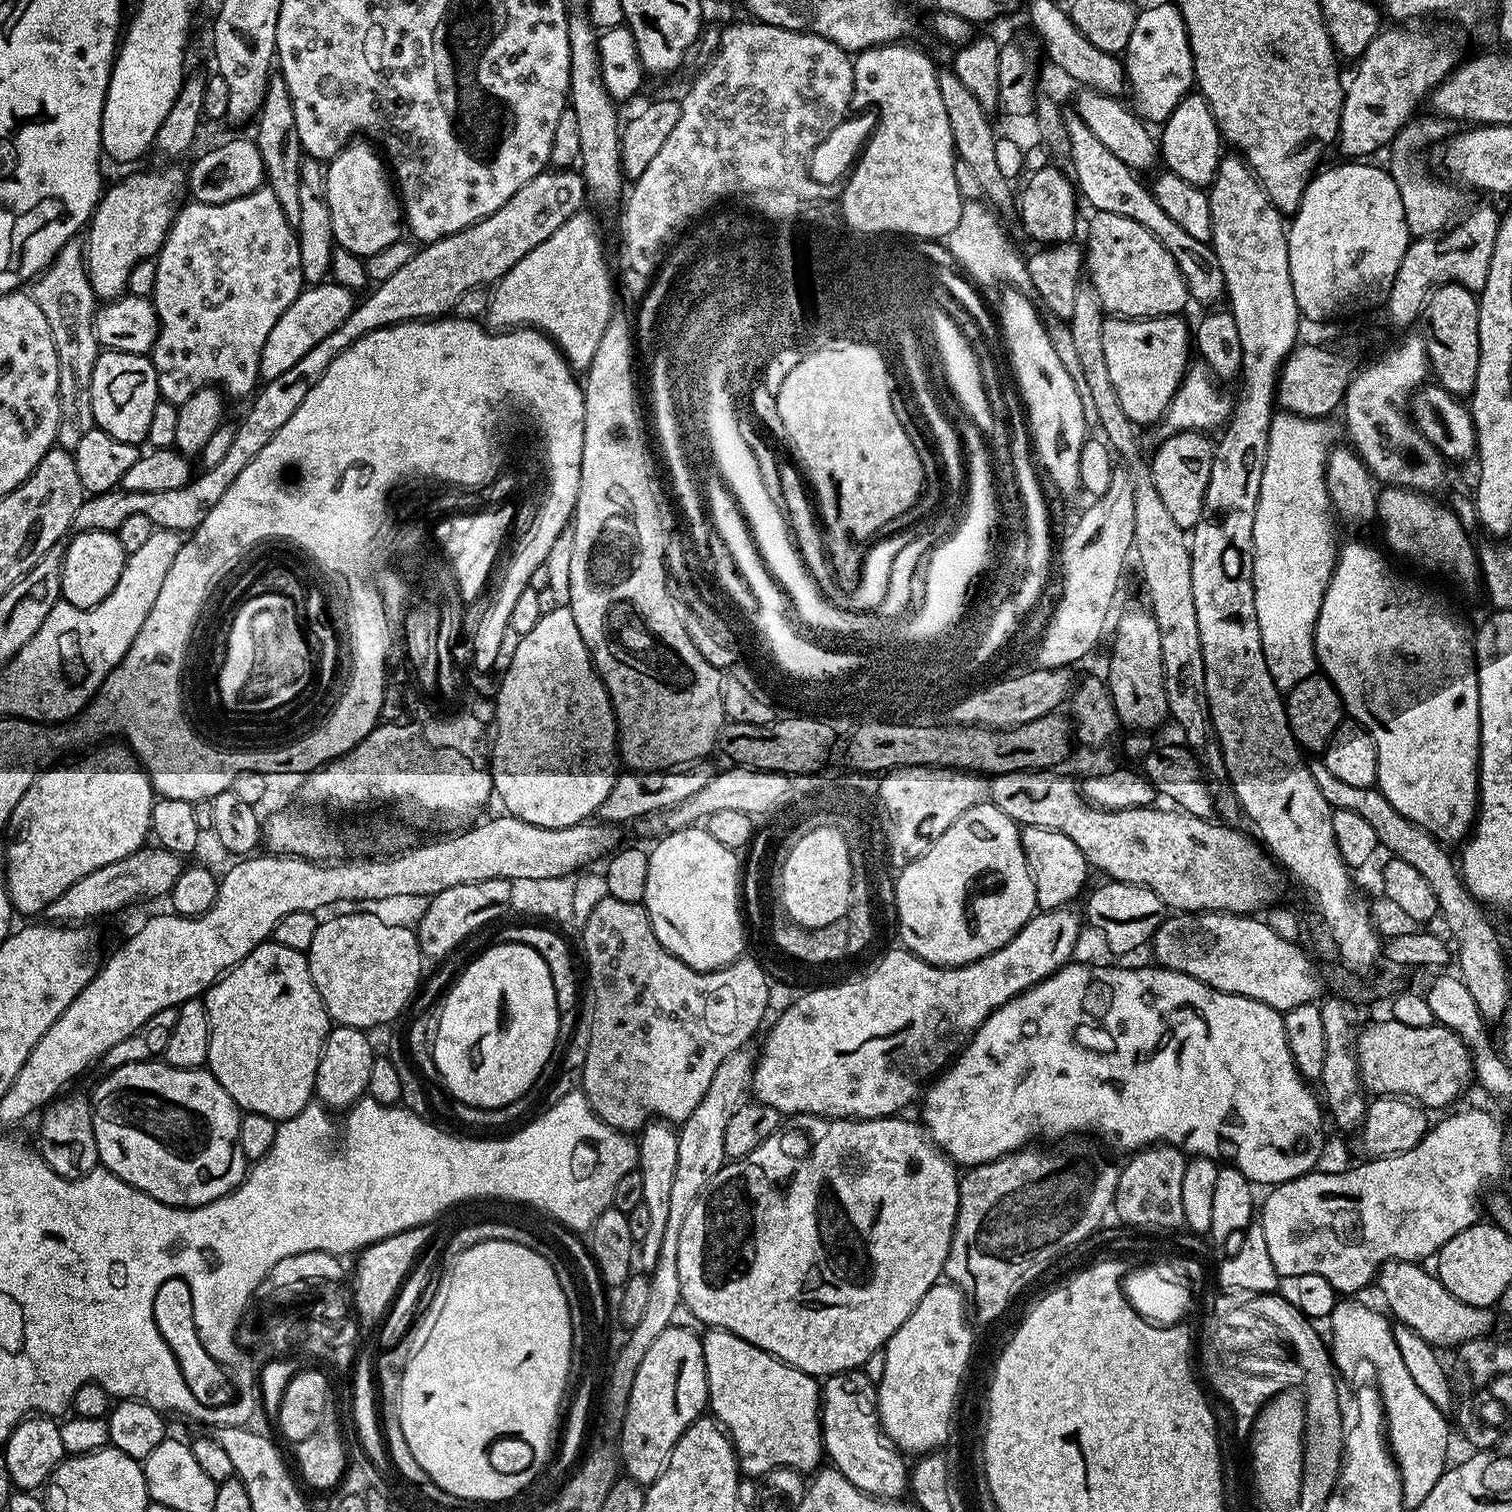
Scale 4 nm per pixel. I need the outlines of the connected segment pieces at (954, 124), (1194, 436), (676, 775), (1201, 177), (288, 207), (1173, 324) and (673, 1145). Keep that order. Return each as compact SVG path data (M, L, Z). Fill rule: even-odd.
M951 70L941 71L938 75L938 91L942 94L942 102L946 105L946 118L950 121L950 134L954 138L954 146L959 159L970 165L970 170L974 170L974 175L978 178L983 199L989 205L997 204L1000 208L1013 207L1014 192L1012 196L1013 181L1007 180L1002 174L996 161L994 146L998 139L998 133L992 129L992 124L988 121L989 111L982 106L978 106L978 98L966 90L966 86L958 78L958 74Z
M1174 432L1163 438L1165 440L1157 446L1156 453L1150 459L1154 486L1170 518L1174 518L1180 528L1191 530L1195 528L1198 518L1202 518L1202 502L1210 482L1214 444L1203 432Z
M693 762L687 766L677 766L658 772L641 772L639 770L624 770L617 775L610 794L606 794L606 800L602 802L598 813L599 819L604 822L616 822L612 820L639 821L651 812L672 808L686 798L693 796L702 787L706 786L713 778L714 768L708 762Z
M1189 94L1184 97L1182 102L1178 102L1178 106L1170 114L1170 118L1164 121L1158 132L1158 152L1163 163L1164 160L1168 163L1165 164L1167 171L1178 174L1178 178L1182 178L1186 182L1203 189L1207 189L1216 176L1222 155L1220 144L1222 145L1222 137L1218 126L1214 122L1214 114L1204 97L1199 94Z
M269 75L267 95L264 97L264 103L260 109L260 115L254 122L254 127L256 127L254 139L264 163L266 187L274 190L274 198L278 198L278 206L282 206L282 214L286 214L288 223L295 226L298 218L302 218L300 207L298 207L298 170L302 149L298 138L298 126L294 123L294 102L290 102L290 90L286 90L283 76Z
M1179 315L1175 316L1150 316L1147 318L1108 318L1105 319L1102 326L1102 351L1106 354L1106 367L1110 369L1110 382L1114 382L1114 394L1118 394L1118 402L1122 402L1122 410L1126 410L1126 418L1130 418L1133 424L1143 426L1143 424L1152 424L1161 419L1164 411L1170 406L1174 394L1184 377L1184 371L1187 370L1190 357L1188 357L1188 348L1190 352L1190 324L1180 320Z
M659 1118L649 1120L638 1136L638 1170L642 1174L642 1198L650 1214L650 1230L646 1233L646 1238L638 1242L638 1264L641 1269L651 1270L658 1262L658 1254L662 1250L662 1234L666 1230L666 1221L670 1211L674 1170L677 1167L677 1129L666 1120Z

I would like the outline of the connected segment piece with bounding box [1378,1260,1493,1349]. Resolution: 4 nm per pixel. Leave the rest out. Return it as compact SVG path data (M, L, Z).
M1388 1260L1380 1266L1378 1273L1380 1292L1399 1323L1410 1326L1414 1334L1422 1334L1426 1342L1441 1349L1452 1347L1455 1349L1467 1340L1487 1336L1493 1331L1491 1329L1493 1313L1489 1309L1475 1308L1454 1298L1454 1294L1450 1294L1450 1290L1442 1286L1440 1277L1429 1269L1428 1272L1424 1266L1410 1260Z

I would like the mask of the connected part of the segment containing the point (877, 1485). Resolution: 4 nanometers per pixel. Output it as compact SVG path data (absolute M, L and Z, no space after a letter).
M863 1370L827 1377L822 1384L820 1431L824 1434L824 1451L831 1467L868 1496L898 1500L909 1491L910 1464L904 1461L905 1453L884 1433L876 1408L876 1389L877 1385Z

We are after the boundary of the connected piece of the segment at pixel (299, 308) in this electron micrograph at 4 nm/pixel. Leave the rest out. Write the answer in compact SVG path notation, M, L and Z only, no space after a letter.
M321 282L301 291L294 302L290 302L288 309L274 322L274 330L266 334L266 346L262 346L260 359L260 380L267 382L278 378L278 374L286 374L294 362L298 362L310 349L318 346L326 334L342 326L354 307L354 294L342 286L331 282Z

